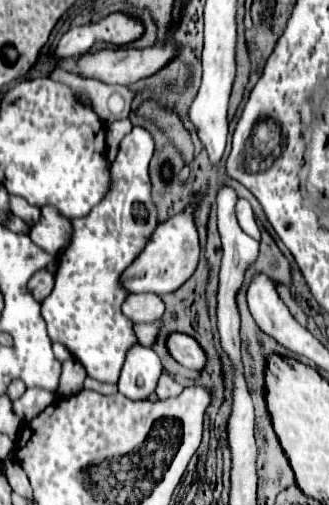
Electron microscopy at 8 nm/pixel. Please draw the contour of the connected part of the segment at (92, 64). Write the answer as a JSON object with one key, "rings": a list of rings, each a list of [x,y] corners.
{"rings":[[[164,43],[162,47],[146,47],[146,49],[128,49],[128,47],[118,47],[118,49],[90,49],[86,53],[82,53],[76,61],[78,67],[78,75],[84,79],[96,79],[108,85],[126,85],[130,87],[132,83],[150,77],[152,73],[156,73],[158,69],[162,69],[162,65],[166,65],[172,57],[176,55],[176,47],[172,43]]]}

